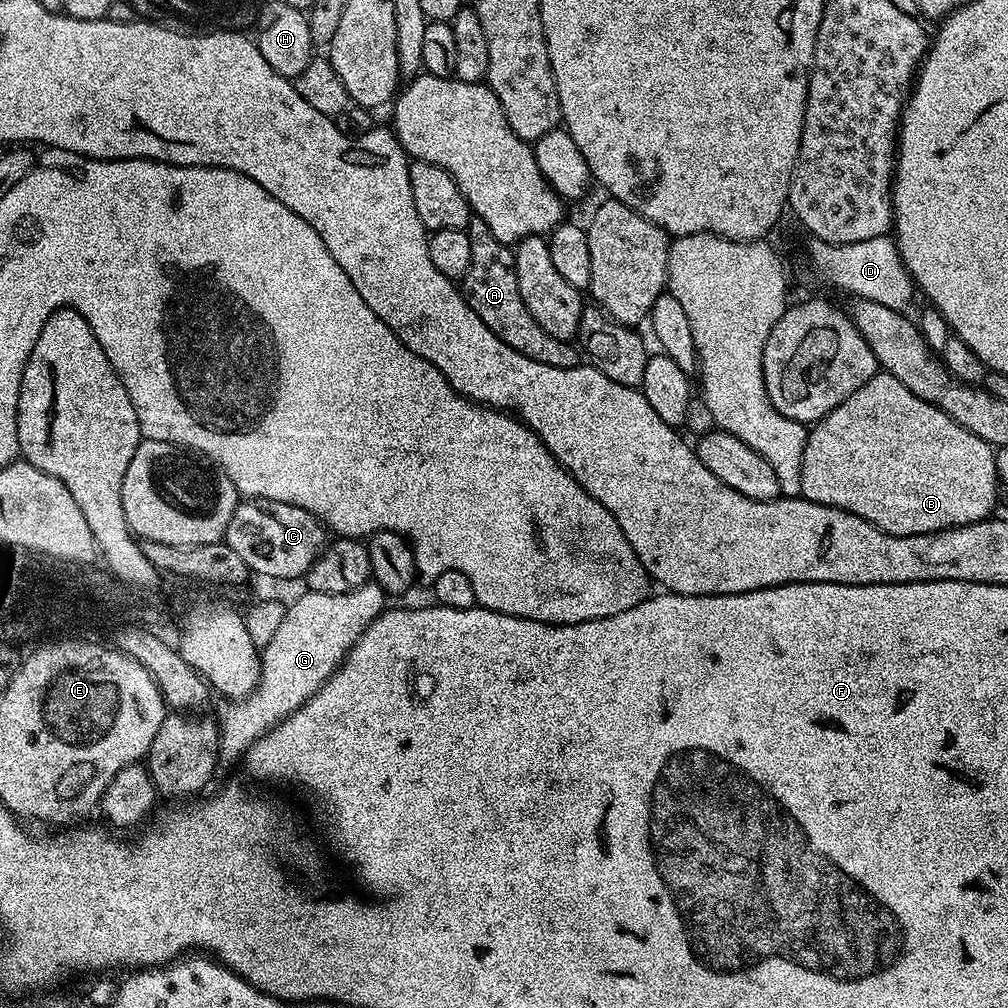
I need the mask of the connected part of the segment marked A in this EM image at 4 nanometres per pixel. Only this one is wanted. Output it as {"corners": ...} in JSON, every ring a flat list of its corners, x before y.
{"corners":[[475,215,466,231,470,238,470,270,466,270,464,275,462,291,470,310,474,310,474,314,478,314,478,318,482,318,482,322,486,322,493,334,506,342,506,346,518,350,518,354,526,354,526,358,534,358,534,362,542,362,542,366,577,367,582,360,577,345,546,334,546,330,534,322,534,314,526,310,526,302,522,302,522,294,518,290,515,251,498,242,490,226]]}

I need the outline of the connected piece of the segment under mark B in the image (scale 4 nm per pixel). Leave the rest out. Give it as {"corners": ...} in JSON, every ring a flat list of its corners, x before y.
{"corners":[[883,370,877,371,846,402,842,402,830,414,826,414,821,420,811,425,808,441,806,442,806,454,802,454,802,486,800,496,805,500,812,500,815,504,829,504,835,508,846,510,850,514,858,514,863,520,869,520,876,528,888,532,892,536,917,536,927,532,941,532,947,528,961,528,963,524,973,524,979,520,987,520,993,515,992,507,996,504,996,488,998,489,998,477,996,475,996,454,991,444,978,438,978,434,970,434,958,422,954,422,940,408,935,408,930,402,918,398,898,378]]}

